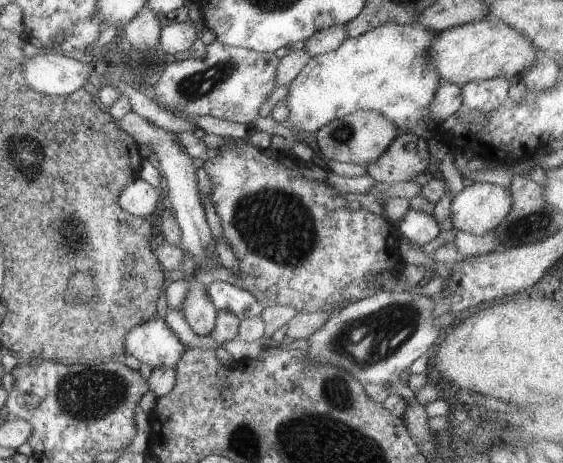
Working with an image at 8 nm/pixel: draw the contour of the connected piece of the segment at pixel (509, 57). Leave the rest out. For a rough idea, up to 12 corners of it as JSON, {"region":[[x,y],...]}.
{"region":[[488,18],[435,33],[440,80],[520,77],[538,56]]}

